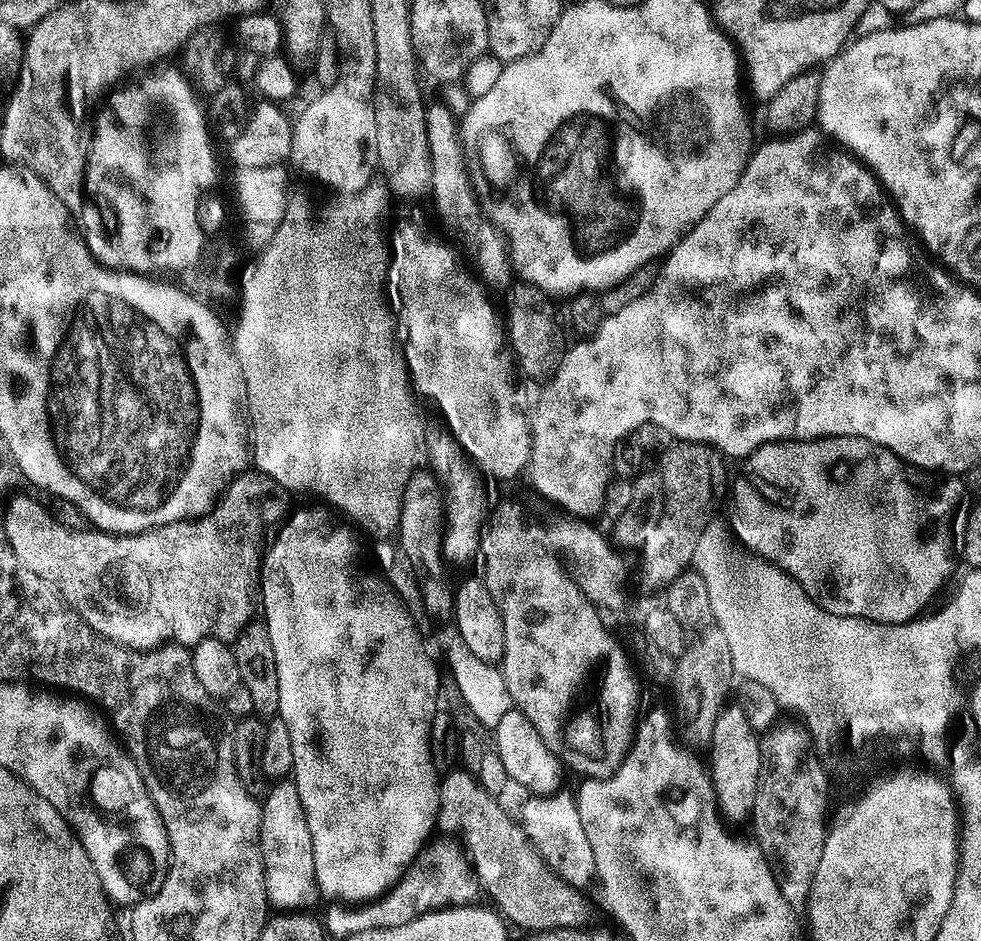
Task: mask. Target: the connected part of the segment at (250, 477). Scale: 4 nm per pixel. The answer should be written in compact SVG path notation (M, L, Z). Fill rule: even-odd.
M245 470L233 479L227 488L224 489L216 505L207 516L202 516L194 520L179 520L173 524L167 524L161 528L152 528L149 532L137 532L135 534L113 534L101 532L99 530L81 530L71 532L66 526L62 526L56 520L51 511L48 512L36 500L28 498L18 499L4 516L2 530L14 550L18 554L18 559L22 561L22 566L34 570L38 578L45 580L49 586L55 588L57 596L64 601L71 611L75 612L81 620L89 624L99 636L105 636L115 644L121 644L124 648L135 648L137 650L155 650L166 644L182 644L185 646L195 646L203 640L223 640L225 642L235 641L236 637L253 623L252 611L258 608L258 585L262 580L262 561L266 556L266 542L264 546L264 535L268 532L271 524L276 524L284 516L284 511L288 508L289 493L274 480L259 470Z

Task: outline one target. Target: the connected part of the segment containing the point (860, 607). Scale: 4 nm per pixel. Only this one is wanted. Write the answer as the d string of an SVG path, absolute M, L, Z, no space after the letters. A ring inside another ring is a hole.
M827 436L825 440L780 440L776 444L763 444L758 451L753 452L751 456L743 461L744 469L740 472L740 477L735 480L730 488L730 500L732 496L732 520L730 519L730 527L737 540L748 549L749 552L765 559L770 564L776 565L787 576L797 580L802 586L802 590L806 590L806 594L818 606L822 606L822 610L826 610L830 614L838 614L839 616L857 616L858 618L866 618L873 620L879 624L905 624L908 620L915 620L925 611L924 608L936 596L936 591L943 586L948 580L948 575L952 572L952 500L948 496L936 496L933 500L927 500L922 493L916 489L914 481L908 477L909 469L904 461L900 460L890 449L878 446L874 442L870 442L866 438L858 438L857 436Z

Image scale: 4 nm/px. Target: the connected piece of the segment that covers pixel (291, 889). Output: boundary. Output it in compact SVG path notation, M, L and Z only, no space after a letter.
M276 782L271 785L268 797L263 797L260 809L260 857L264 863L264 886L269 905L280 912L307 911L320 899L321 891L314 874L314 842L302 810L302 798L291 782Z

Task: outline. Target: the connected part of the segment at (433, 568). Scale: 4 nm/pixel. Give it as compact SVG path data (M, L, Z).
M431 470L416 472L406 482L406 490L402 498L402 510L400 511L400 536L399 551L408 556L409 560L423 575L436 580L446 569L444 559L444 489L440 481L436 479L436 473Z

